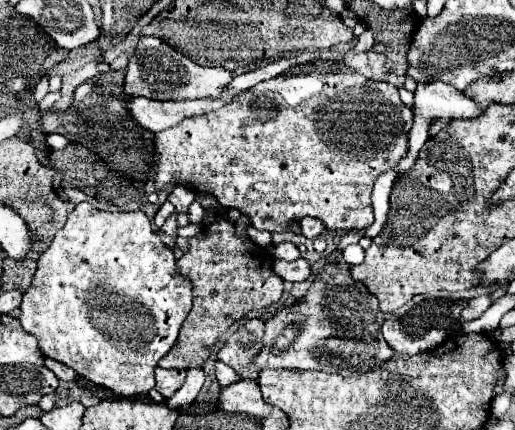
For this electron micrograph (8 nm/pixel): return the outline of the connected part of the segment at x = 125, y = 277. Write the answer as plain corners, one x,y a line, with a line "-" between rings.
81,202
69,214
65,226
55,234
51,246
41,254
41,258
37,262
37,272
35,272
35,276
31,280
31,286
23,294
19,322
23,324
23,328
27,332
31,332
37,338
39,348
43,350
45,356
71,366
85,380
91,380
91,382
95,382
99,386
105,386
105,388
113,390
119,396
133,396
133,394
147,394
155,386
153,370
155,370
157,362
175,344
175,340
179,336
179,330
181,330
181,324
183,324
185,316
191,310
191,300
193,300
191,280
179,272
177,258
175,258
173,250
161,242
161,238
159,238
157,232
151,230
149,218
141,210
135,210
135,212
103,212
103,210
93,208
89,202

